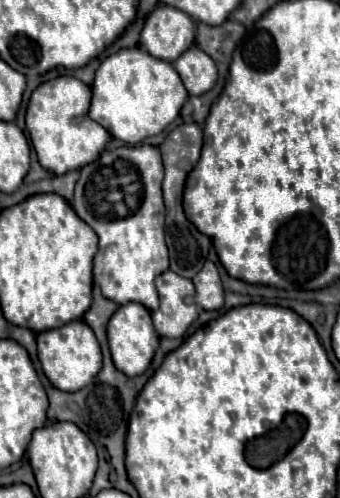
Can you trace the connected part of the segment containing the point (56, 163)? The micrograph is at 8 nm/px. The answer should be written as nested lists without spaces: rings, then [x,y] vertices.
[[[58,76],[54,80],[42,82],[32,92],[26,108],[26,128],[38,160],[46,170],[54,174],[66,174],[86,166],[86,162],[94,162],[94,158],[98,158],[98,154],[104,150],[106,142],[110,140],[110,134],[104,126],[90,118],[72,122],[74,116],[86,114],[86,106],[90,106],[90,86],[74,76]]]

